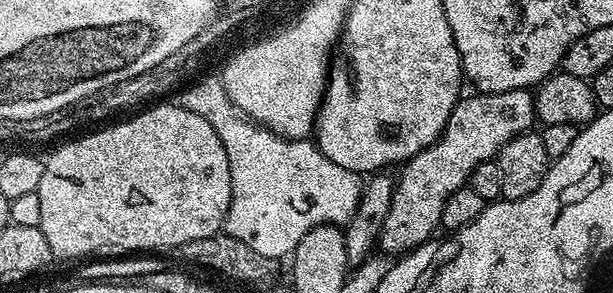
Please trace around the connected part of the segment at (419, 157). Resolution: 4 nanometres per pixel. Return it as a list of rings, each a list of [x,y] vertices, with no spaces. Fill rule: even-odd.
[[[519,88],[518,90],[506,90],[505,92],[482,92],[479,94],[465,95],[463,98],[457,100],[454,110],[450,114],[450,118],[446,122],[446,126],[442,130],[442,134],[430,146],[426,146],[426,150],[422,150],[418,154],[411,156],[408,161],[399,169],[400,178],[398,176],[398,183],[393,190],[392,205],[389,208],[389,213],[386,214],[385,222],[382,223],[380,237],[378,241],[379,251],[388,258],[399,258],[412,251],[413,248],[418,248],[422,244],[427,244],[429,240],[437,235],[440,228],[440,219],[442,218],[442,206],[446,202],[446,198],[450,198],[450,194],[454,194],[454,190],[465,187],[470,178],[470,174],[474,174],[474,170],[478,170],[478,166],[487,160],[496,160],[500,155],[502,146],[506,146],[506,142],[510,142],[515,136],[521,136],[522,133],[529,131],[537,123],[536,119],[536,101],[533,93],[527,88]]]

